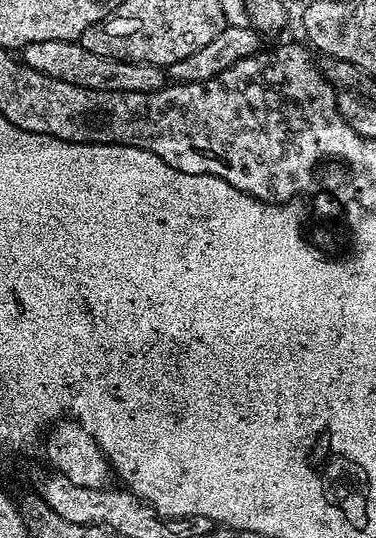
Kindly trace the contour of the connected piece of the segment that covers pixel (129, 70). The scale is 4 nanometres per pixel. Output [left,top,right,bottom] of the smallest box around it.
[21,40,165,92]

